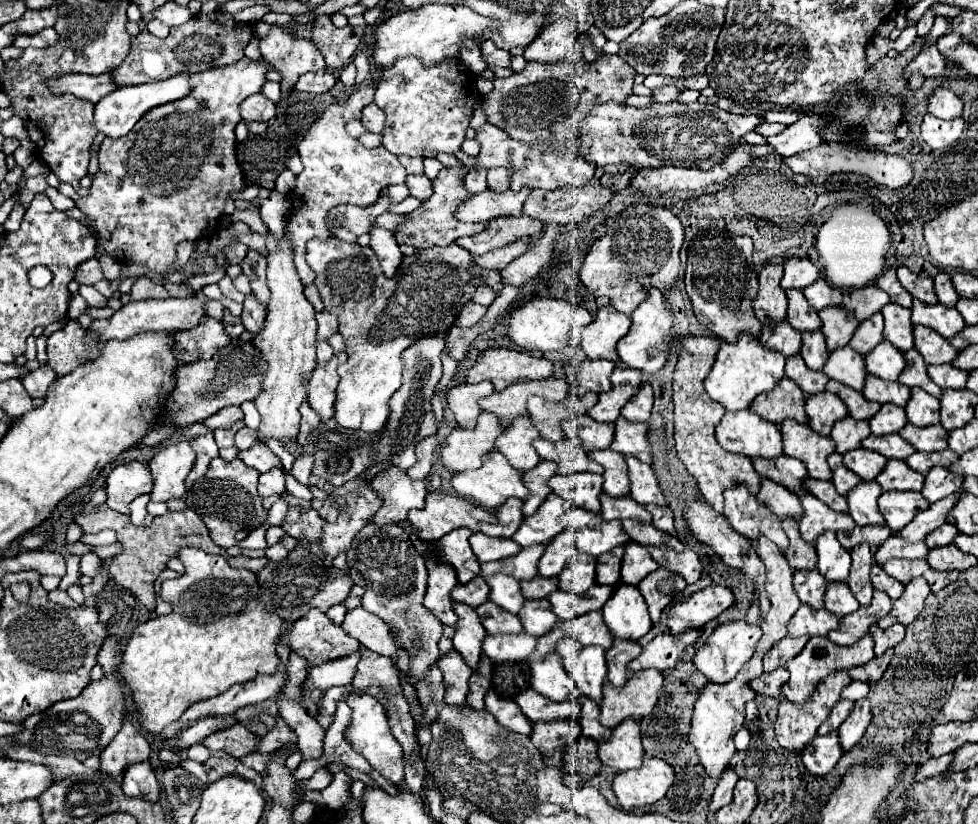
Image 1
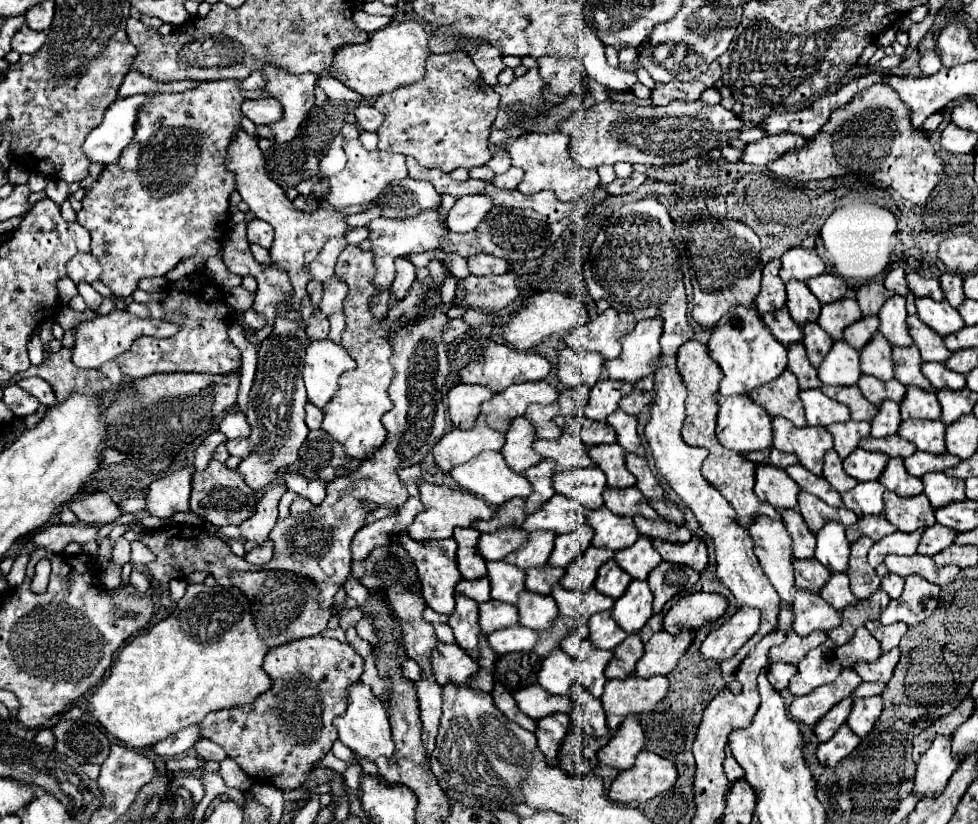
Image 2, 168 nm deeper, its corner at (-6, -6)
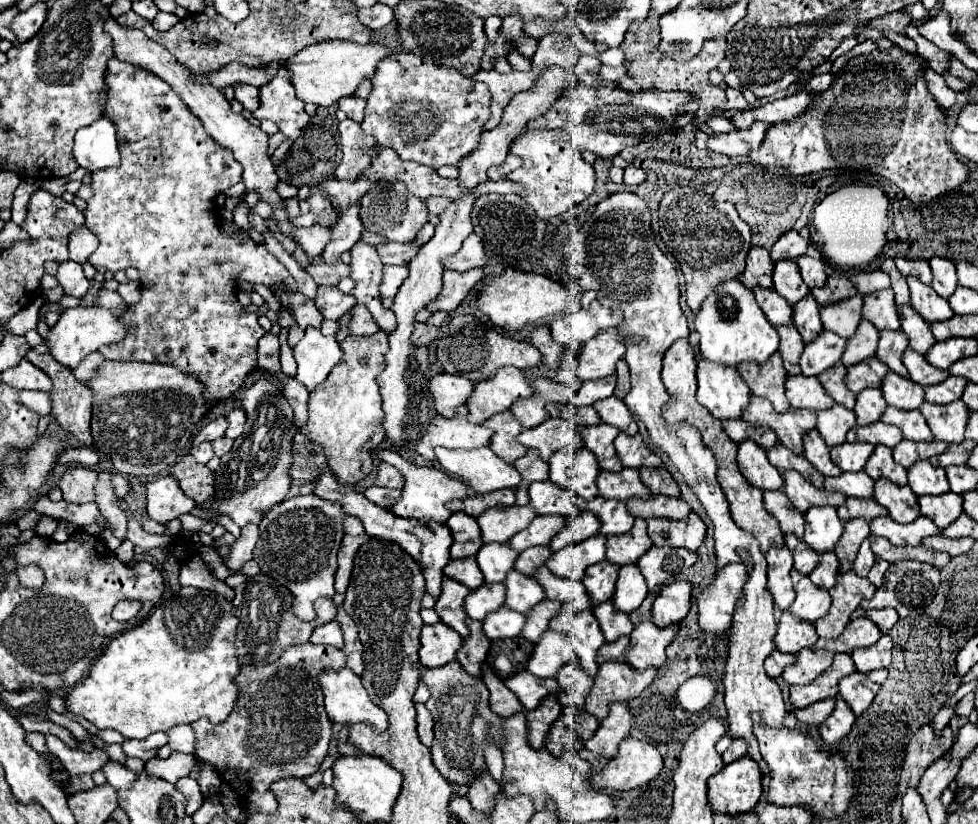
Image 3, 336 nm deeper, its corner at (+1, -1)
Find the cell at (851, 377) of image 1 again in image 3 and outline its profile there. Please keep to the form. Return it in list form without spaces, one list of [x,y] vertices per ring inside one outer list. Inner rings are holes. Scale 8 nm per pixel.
[[[823,329],[821,335],[817,335],[811,343],[807,343],[801,353],[803,375],[819,375],[821,371],[827,371],[837,361],[841,361],[845,343],[847,341],[843,337]]]

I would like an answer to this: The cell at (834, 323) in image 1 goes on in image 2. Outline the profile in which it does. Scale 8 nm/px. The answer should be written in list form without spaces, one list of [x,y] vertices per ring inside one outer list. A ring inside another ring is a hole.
[[[844,298],[844,300],[838,300],[836,304],[822,306],[818,324],[822,326],[824,332],[828,332],[828,336],[834,342],[840,342],[842,336],[844,336],[844,330],[860,318],[862,316],[860,316],[860,308],[858,308],[856,300],[854,298]]]

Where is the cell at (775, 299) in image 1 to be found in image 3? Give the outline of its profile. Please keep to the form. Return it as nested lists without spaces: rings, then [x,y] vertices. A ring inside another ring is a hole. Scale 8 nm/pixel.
[[[751,247],[749,255],[745,259],[745,271],[739,275],[739,281],[747,289],[773,287],[773,261],[771,261],[767,249]]]

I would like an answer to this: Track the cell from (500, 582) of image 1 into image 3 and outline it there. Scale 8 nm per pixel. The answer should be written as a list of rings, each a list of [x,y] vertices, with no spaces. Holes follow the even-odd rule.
[[[485,543],[477,551],[477,563],[485,575],[485,581],[487,583],[505,581],[505,575],[509,569],[513,569],[517,555],[519,553],[513,551],[509,543]]]

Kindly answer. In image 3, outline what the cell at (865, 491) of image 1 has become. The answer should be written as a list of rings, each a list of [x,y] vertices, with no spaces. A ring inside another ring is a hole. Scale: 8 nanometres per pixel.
[[[865,471],[841,473],[839,477],[825,477],[827,491],[841,491],[849,497],[873,497],[873,479]]]

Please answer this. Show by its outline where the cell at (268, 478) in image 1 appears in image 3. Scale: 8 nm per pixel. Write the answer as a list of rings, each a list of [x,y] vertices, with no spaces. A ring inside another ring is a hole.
[[[249,523],[249,527],[243,527],[241,529],[241,537],[231,545],[229,555],[223,559],[227,569],[231,569],[233,573],[239,573],[243,563],[247,563],[253,557],[253,547],[255,547],[257,539],[259,539],[257,525]]]

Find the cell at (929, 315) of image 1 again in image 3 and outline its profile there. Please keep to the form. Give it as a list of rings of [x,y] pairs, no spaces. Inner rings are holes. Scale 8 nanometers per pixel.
[[[907,277],[907,283],[911,289],[911,305],[927,323],[945,321],[955,315],[947,299],[941,299],[941,295],[933,291],[933,287],[923,285],[917,277]]]

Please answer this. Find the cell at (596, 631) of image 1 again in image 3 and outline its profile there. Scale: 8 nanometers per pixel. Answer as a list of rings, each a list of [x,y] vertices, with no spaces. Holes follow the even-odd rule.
[[[605,601],[597,607],[593,607],[593,613],[595,613],[607,641],[615,641],[615,639],[629,635],[633,631],[633,623],[631,623],[629,615],[615,609],[613,601]]]

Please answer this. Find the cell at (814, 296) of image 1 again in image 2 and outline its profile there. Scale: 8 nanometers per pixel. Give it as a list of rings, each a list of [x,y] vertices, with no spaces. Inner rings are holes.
[[[824,274],[816,280],[808,280],[808,288],[820,300],[820,304],[832,304],[846,294],[846,282],[834,274]]]

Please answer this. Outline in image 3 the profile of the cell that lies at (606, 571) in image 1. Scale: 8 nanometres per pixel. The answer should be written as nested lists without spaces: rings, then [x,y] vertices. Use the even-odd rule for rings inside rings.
[[[601,561],[593,567],[587,567],[583,585],[585,585],[593,605],[601,605],[613,597],[617,573],[619,573],[619,567],[609,561]]]

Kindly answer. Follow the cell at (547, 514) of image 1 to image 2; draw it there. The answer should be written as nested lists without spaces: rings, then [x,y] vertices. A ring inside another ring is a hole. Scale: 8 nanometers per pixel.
[[[554,494],[542,508],[530,516],[526,516],[522,528],[530,534],[536,530],[550,530],[554,534],[568,534],[580,526],[578,512],[582,512],[580,504],[572,498],[564,498],[562,494]]]

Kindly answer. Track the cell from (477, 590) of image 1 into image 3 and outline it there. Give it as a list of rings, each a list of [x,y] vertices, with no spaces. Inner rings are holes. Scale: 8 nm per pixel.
[[[469,557],[469,559],[451,559],[447,565],[445,565],[445,575],[447,577],[455,577],[459,583],[475,589],[479,587],[481,583],[485,583],[483,579],[483,573],[475,561],[475,557]]]

